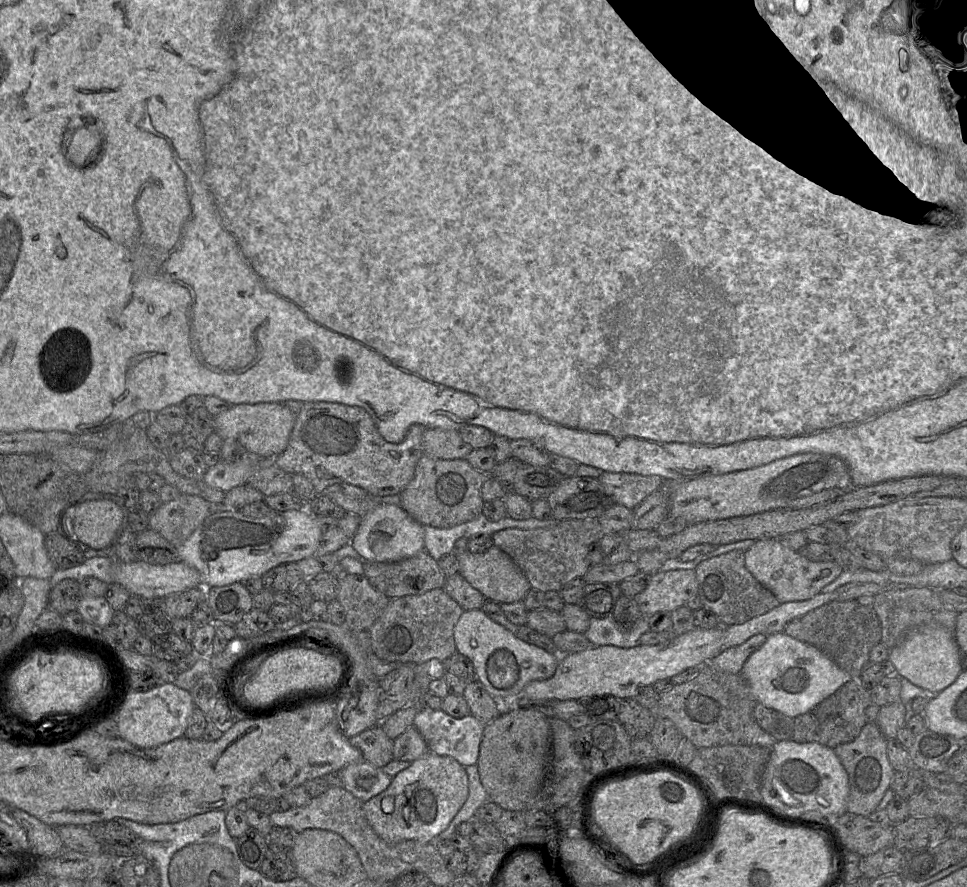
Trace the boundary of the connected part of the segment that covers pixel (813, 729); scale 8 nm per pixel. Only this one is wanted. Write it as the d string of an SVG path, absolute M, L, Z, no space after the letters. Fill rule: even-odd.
M852 679L807 712L794 717L791 740L798 743L815 742L833 749L851 742L867 723L866 709L870 704L870 693L859 679Z

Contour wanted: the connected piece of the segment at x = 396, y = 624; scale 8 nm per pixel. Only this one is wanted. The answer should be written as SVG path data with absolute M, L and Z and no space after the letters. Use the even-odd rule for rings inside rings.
M443 588L433 589L422 595L391 599L368 630L372 652L386 662L431 666L442 664L457 652L454 627L463 612Z

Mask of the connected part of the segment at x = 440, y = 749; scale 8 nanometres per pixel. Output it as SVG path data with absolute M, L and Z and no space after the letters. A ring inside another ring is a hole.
M418 710L413 721L413 727L424 738L429 752L453 757L463 767L477 763L484 725L472 714L454 718L442 710Z

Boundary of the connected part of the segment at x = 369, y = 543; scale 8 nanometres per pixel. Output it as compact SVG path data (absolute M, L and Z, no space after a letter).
M380 504L361 516L357 532L350 545L364 562L398 562L416 556L424 550L424 526L398 504Z

